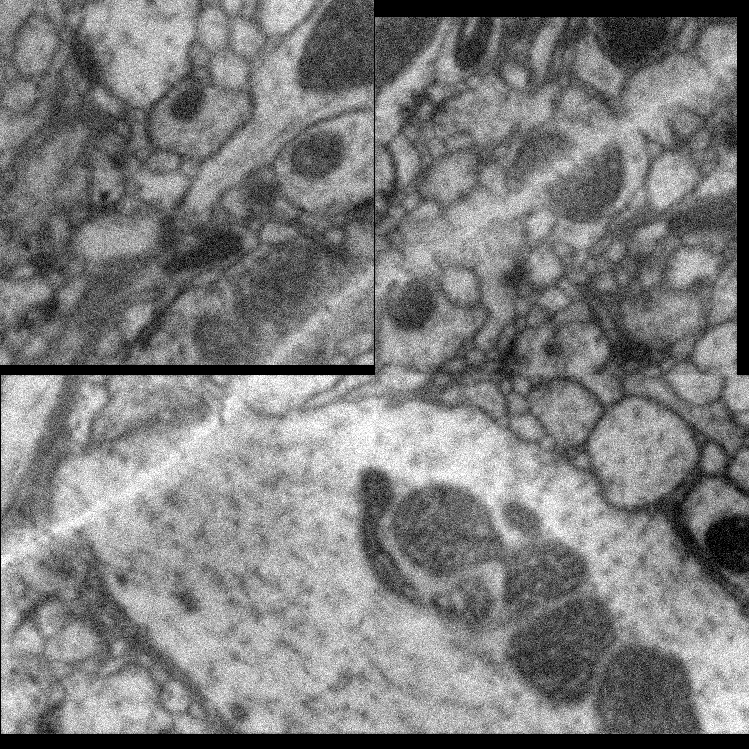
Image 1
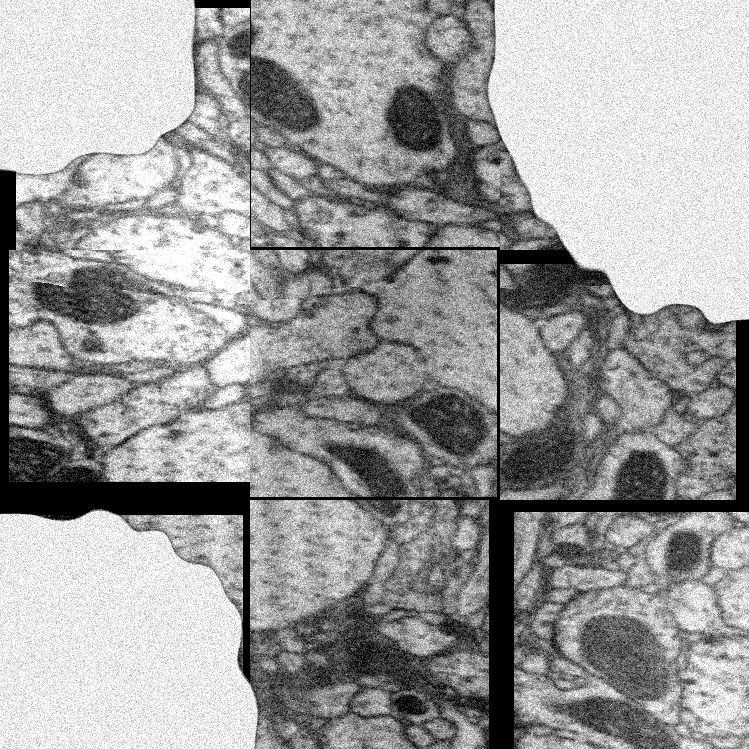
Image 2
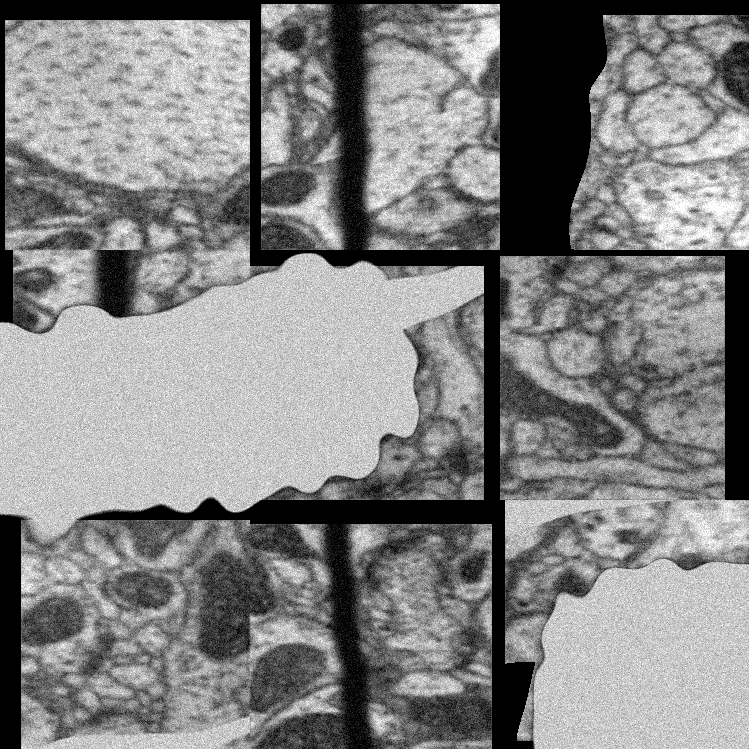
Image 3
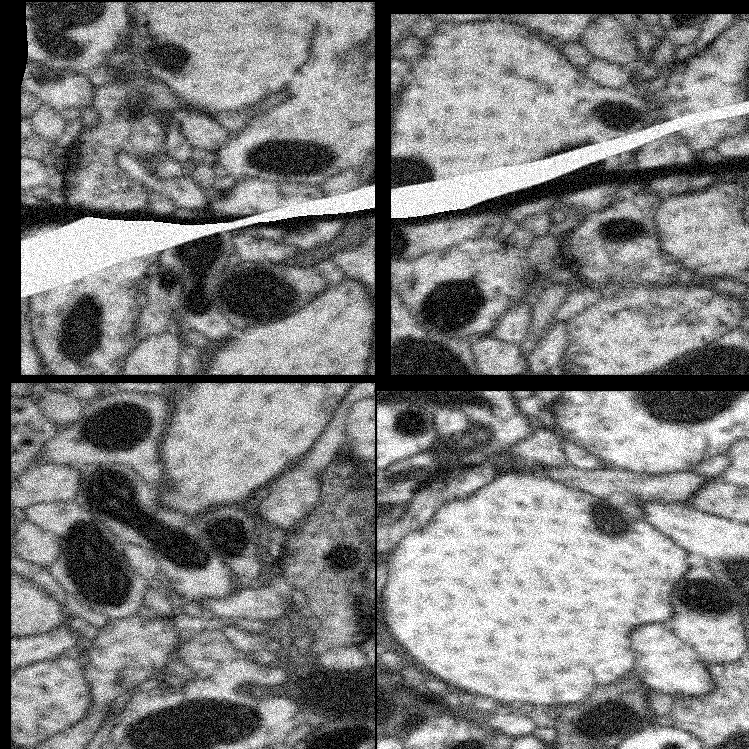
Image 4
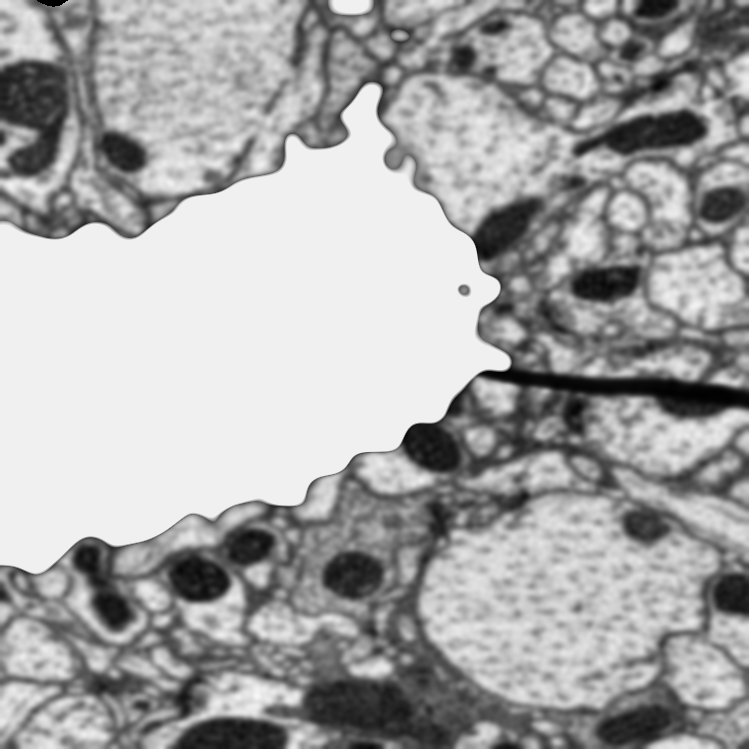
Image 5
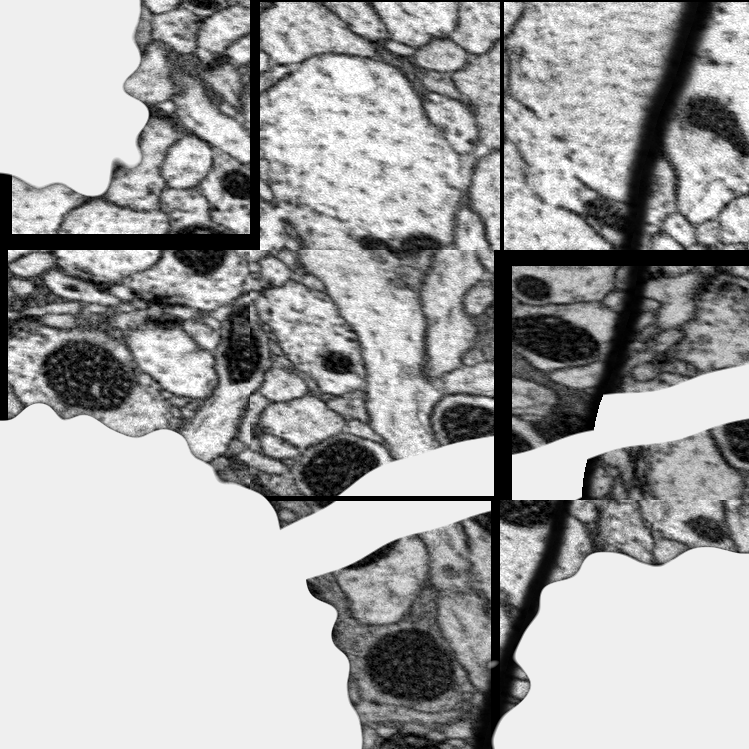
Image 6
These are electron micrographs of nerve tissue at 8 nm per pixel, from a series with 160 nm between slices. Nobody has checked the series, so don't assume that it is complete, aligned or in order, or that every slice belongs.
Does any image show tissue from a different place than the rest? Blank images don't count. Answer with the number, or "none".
1

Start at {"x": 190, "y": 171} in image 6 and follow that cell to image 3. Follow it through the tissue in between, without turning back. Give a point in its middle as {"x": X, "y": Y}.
{"x": 443, "y": 438}

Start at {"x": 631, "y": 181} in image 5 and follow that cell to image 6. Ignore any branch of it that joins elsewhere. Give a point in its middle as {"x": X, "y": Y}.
{"x": 137, "y": 183}

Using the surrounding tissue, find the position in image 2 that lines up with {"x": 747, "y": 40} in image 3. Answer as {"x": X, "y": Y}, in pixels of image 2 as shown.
{"x": 689, "y": 522}

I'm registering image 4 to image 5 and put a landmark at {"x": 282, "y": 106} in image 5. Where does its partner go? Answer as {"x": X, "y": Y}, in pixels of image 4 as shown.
{"x": 323, "y": 36}

